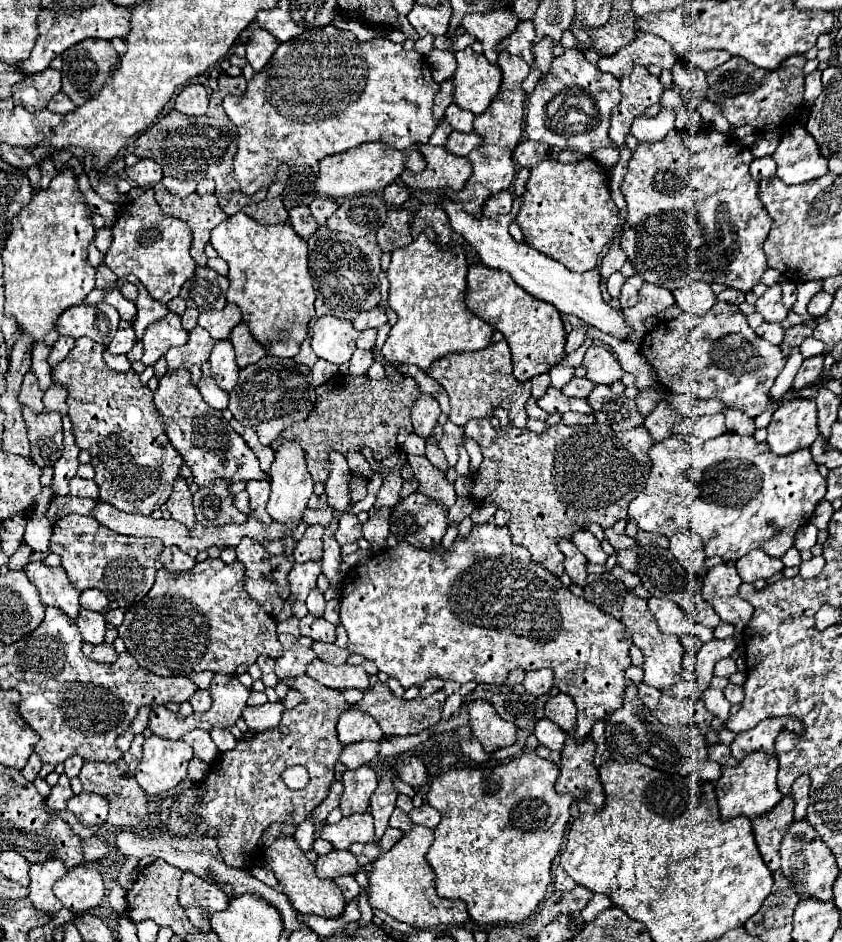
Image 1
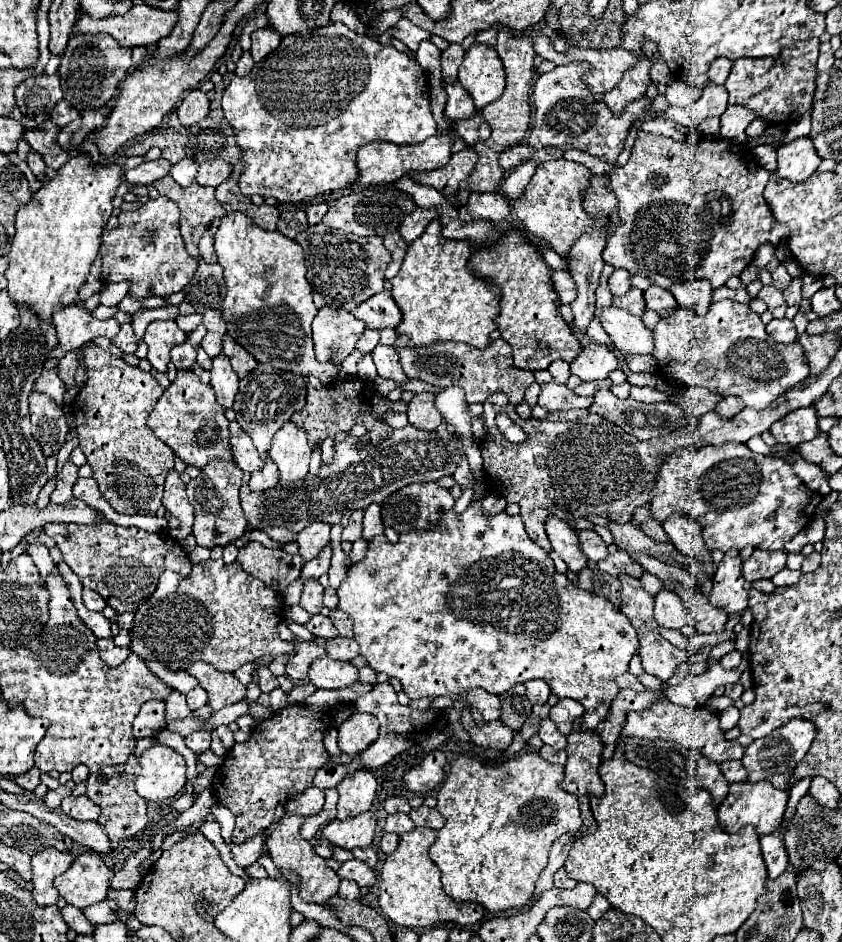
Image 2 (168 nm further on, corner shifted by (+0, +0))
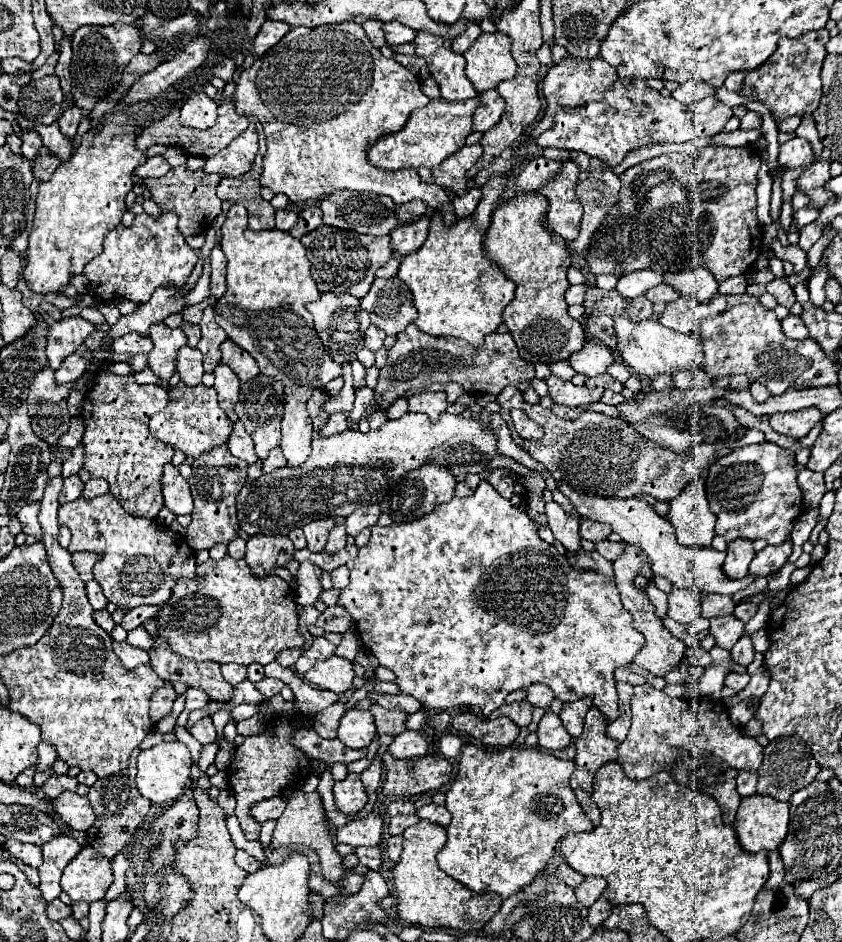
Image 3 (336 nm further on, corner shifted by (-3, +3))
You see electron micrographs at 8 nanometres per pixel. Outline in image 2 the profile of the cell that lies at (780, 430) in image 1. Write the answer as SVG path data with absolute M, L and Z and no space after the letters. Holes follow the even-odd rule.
M813 405L809 407L801 407L801 409L795 409L793 413L785 415L783 419L775 421L771 425L771 433L773 437L783 443L783 445L791 445L791 447L797 447L799 443L805 443L805 441L811 441L819 435L819 425L817 425L819 417L817 417L817 411Z

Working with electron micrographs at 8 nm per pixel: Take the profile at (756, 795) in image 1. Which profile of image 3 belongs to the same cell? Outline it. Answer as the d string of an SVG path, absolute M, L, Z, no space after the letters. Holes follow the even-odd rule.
M760 794L742 798L734 828L746 852L774 852L788 834L788 802L776 802Z

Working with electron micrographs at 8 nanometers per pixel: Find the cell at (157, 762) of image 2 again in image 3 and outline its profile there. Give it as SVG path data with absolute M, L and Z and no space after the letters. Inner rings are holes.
M174 740L174 742L160 742L158 746L142 750L138 754L136 788L152 804L158 804L158 806L170 804L170 802L178 800L182 796L184 786L186 786L186 782L190 778L190 764L192 764L190 750L182 742L178 742L178 740Z

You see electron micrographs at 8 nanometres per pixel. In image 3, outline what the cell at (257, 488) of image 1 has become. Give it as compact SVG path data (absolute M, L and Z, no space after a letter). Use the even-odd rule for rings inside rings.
M276 446L270 450L268 458L264 460L264 472L274 472L276 468L282 468L282 466L286 466L286 458L284 458L282 450Z

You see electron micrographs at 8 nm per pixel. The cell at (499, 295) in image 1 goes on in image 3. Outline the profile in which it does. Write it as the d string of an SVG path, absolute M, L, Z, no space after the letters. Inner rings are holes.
M516 194L494 210L484 244L488 258L492 258L492 262L496 262L518 286L516 296L502 312L502 318L520 350L520 356L532 364L568 360L586 344L586 334L582 326L568 316L568 304L564 300L570 286L566 272L572 266L572 256L566 240L548 230L546 212L548 200L542 194Z

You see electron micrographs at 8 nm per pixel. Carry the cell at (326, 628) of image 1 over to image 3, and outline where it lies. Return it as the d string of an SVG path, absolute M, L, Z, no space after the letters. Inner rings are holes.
M332 606L332 608L326 608L326 610L320 614L316 626L324 628L326 632L344 634L344 632L348 632L348 630L352 628L352 616L348 614L346 608L342 608L342 606Z

